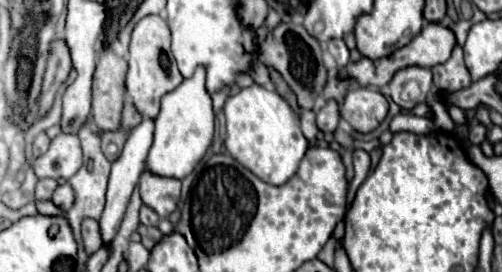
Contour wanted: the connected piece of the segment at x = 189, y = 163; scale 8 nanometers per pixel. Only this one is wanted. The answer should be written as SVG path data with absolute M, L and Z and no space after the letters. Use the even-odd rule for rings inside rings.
M198 66L192 78L186 78L176 90L168 92L162 98L160 114L156 118L154 144L146 158L146 168L152 170L154 174L174 176L182 180L194 170L194 166L206 154L214 134L214 110L212 110L212 98L204 82L206 82L206 70L204 66Z

